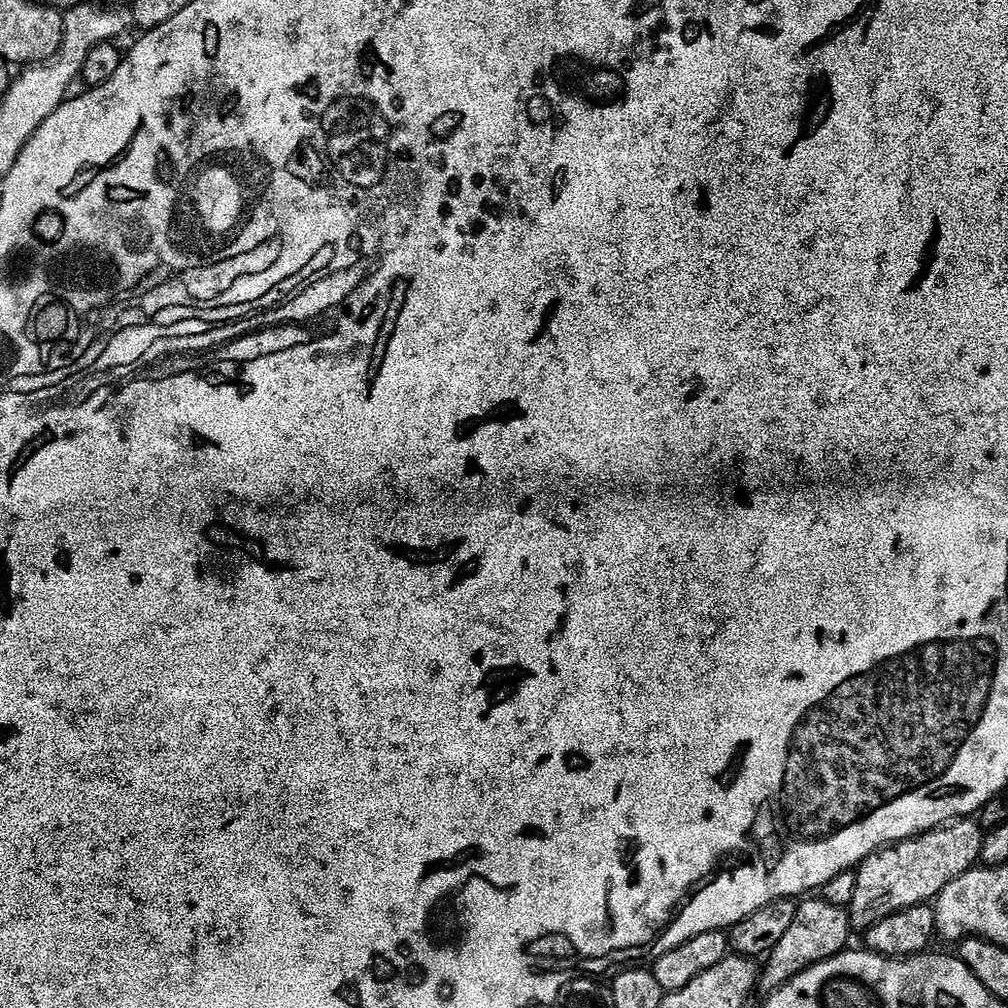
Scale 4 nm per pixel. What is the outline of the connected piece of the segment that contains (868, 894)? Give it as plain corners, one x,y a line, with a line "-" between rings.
972,818
953,820
939,828
931,828
921,836
885,844
870,853
855,869
856,885
850,905
851,927
866,930
890,914
935,901
940,892
954,882
954,878
977,867
985,829
979,828
976,822

